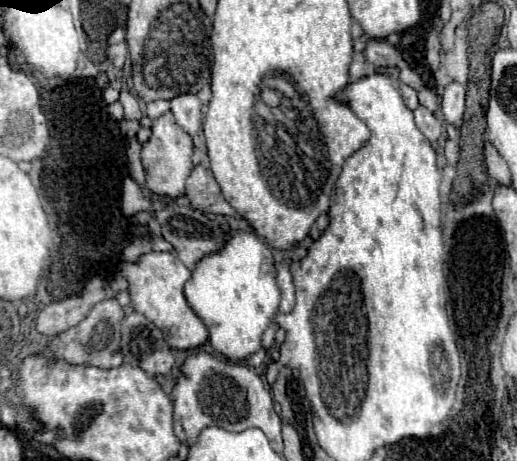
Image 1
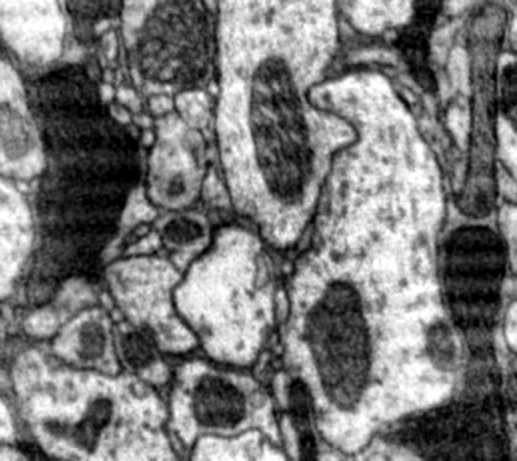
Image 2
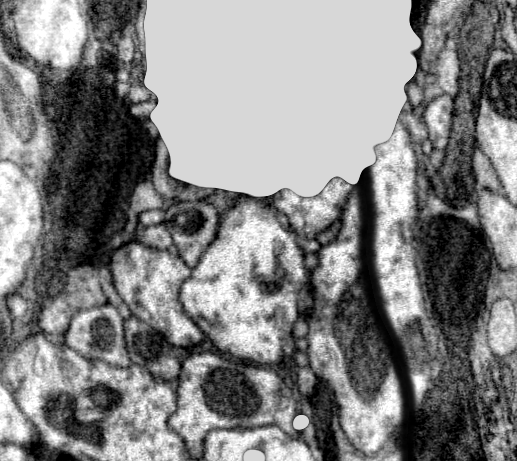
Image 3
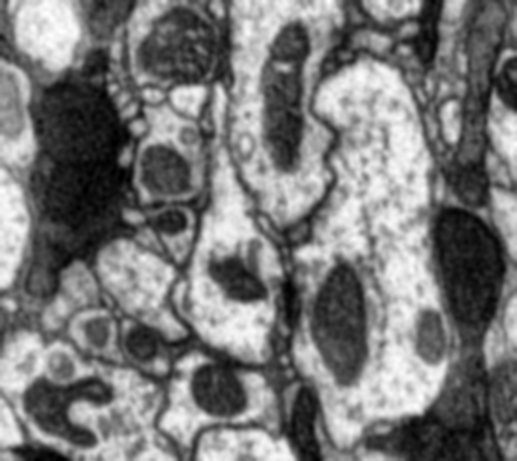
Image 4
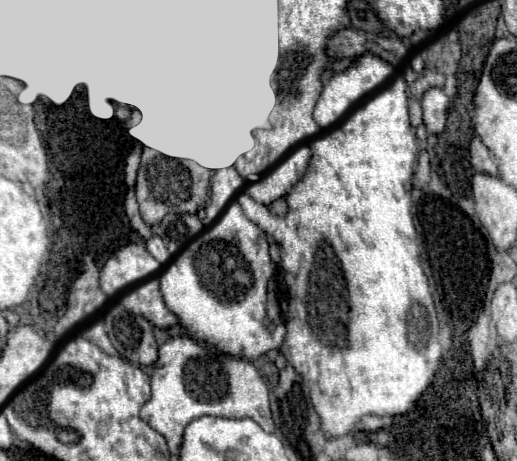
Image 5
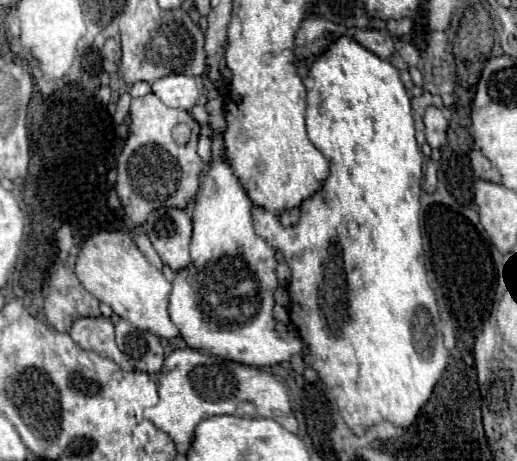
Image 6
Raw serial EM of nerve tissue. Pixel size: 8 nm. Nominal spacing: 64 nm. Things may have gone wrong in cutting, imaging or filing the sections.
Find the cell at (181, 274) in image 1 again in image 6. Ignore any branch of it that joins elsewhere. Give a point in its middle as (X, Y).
(112, 269)

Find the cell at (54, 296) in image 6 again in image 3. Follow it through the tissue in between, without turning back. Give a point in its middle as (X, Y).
(83, 291)

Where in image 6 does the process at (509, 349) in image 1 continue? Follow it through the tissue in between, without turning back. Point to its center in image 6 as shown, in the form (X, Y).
(513, 314)

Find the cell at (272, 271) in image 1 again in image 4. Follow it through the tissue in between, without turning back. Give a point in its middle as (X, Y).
(228, 294)

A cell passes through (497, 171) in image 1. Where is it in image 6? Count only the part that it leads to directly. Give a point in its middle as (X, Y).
(483, 170)

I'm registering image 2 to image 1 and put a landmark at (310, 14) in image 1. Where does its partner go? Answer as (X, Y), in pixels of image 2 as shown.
(300, 11)

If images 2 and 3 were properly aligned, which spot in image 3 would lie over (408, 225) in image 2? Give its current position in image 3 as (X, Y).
(385, 221)

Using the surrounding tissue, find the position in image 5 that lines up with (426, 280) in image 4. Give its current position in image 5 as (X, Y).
(415, 274)

